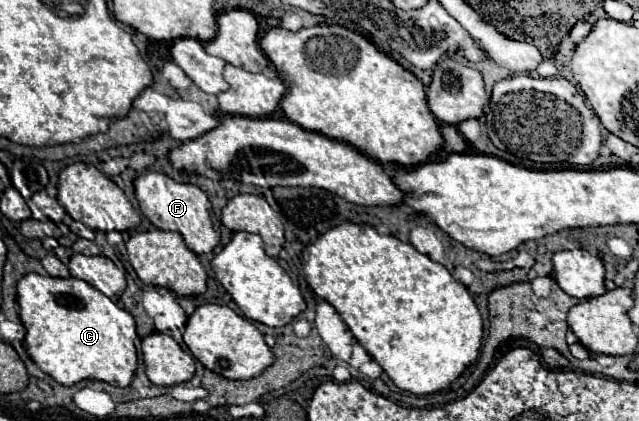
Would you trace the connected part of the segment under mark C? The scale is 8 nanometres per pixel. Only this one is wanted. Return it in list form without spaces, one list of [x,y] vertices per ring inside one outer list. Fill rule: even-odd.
[[[27,273],[17,283],[17,303],[19,303],[19,319],[27,331],[25,335],[27,353],[43,373],[47,373],[57,383],[67,387],[85,379],[99,379],[115,387],[129,387],[137,369],[135,321],[125,309],[115,305],[107,295],[75,277],[57,279],[49,275]]]

